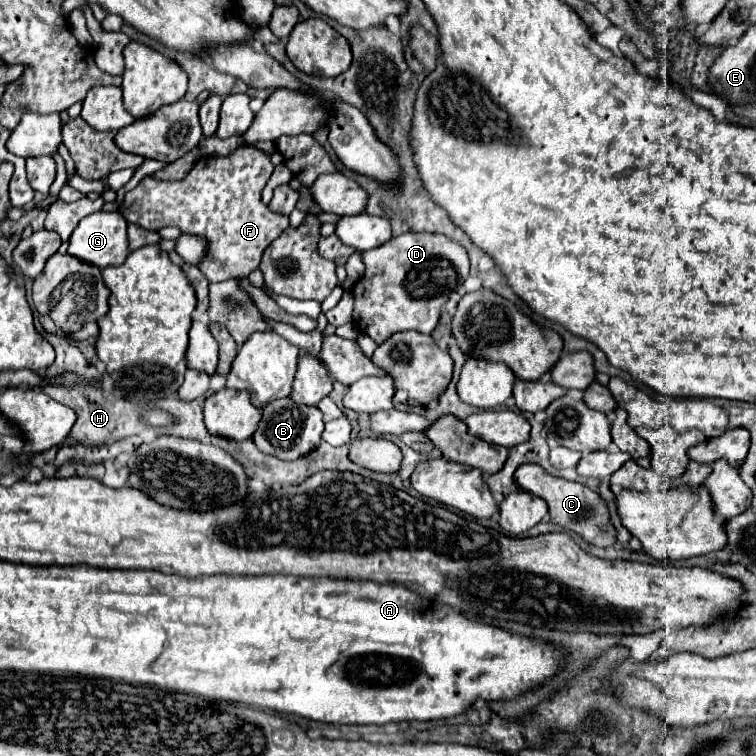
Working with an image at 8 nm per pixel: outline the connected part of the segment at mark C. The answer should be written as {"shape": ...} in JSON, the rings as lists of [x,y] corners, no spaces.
{"shape":[[[520,465],[514,473],[514,479],[516,479],[516,485],[520,485],[520,489],[524,489],[536,497],[542,497],[548,503],[552,523],[578,533],[584,541],[588,541],[596,547],[610,547],[616,541],[616,529],[610,523],[608,505],[596,491],[588,489],[582,483],[554,477],[554,475],[546,473],[544,469],[540,469],[538,465]]]}

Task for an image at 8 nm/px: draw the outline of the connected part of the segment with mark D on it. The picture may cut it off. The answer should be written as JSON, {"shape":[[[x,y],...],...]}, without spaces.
{"shape":[[[404,233],[392,237],[384,247],[364,251],[362,261],[366,271],[352,289],[352,321],[378,345],[398,331],[416,329],[420,333],[432,333],[438,325],[442,305],[466,281],[470,271],[464,247],[436,233]]]}

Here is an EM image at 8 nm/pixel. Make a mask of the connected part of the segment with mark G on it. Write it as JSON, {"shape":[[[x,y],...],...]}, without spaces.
{"shape":[[[98,211],[92,213],[88,217],[84,217],[78,227],[74,229],[72,237],[70,237],[70,247],[68,253],[74,255],[80,261],[92,263],[100,269],[108,267],[108,265],[122,265],[128,257],[128,239],[126,239],[126,219],[114,211],[114,213],[106,213],[106,211]]]}

